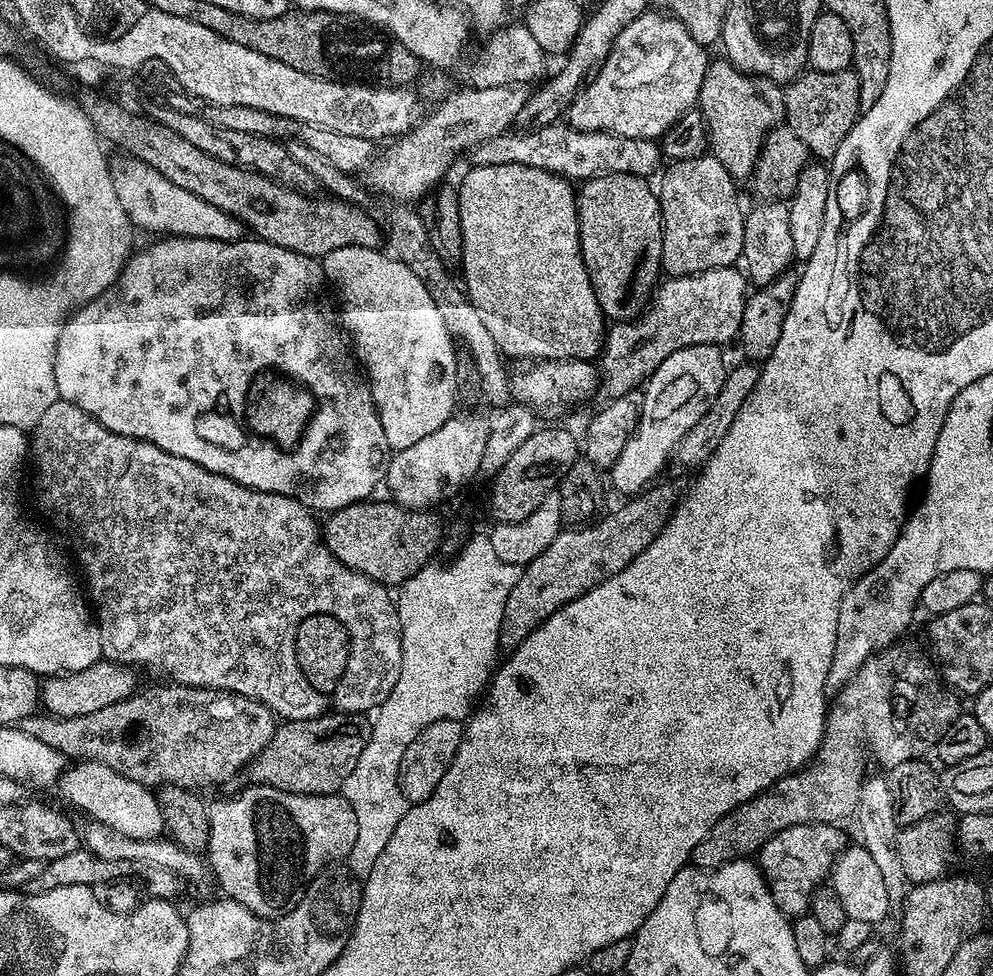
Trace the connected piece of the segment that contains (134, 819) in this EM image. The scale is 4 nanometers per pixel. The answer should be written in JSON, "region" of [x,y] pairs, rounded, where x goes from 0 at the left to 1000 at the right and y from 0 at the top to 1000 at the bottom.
{"region":[[[81,777],[69,782],[60,794],[59,807],[66,823],[82,828],[96,843],[111,846],[127,859],[155,861],[165,852],[161,821],[154,808],[119,793],[119,789],[111,789],[103,781]]]}

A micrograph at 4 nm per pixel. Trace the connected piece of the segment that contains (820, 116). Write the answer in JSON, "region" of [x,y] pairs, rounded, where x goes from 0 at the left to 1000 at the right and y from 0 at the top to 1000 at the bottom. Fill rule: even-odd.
{"region":[[[814,72],[790,90],[792,130],[808,141],[815,157],[822,162],[836,162],[848,150],[848,141],[867,118],[866,89],[861,73],[824,74]],[[830,160],[830,161],[826,161]]]}

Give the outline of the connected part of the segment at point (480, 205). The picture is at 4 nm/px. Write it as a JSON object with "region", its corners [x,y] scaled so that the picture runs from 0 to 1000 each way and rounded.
{"region":[[[506,168],[499,170],[475,170],[468,178],[467,185],[461,189],[463,199],[463,231],[465,232],[465,294],[471,308],[481,318],[489,338],[497,350],[504,356],[509,366],[520,365],[524,369],[591,369],[603,366],[610,343],[610,325],[608,319],[602,314],[598,293],[594,293],[594,281],[590,281],[590,273],[586,268],[584,259],[584,233],[582,232],[582,219],[580,218],[581,198],[577,190],[569,181],[558,176],[552,176],[549,172],[535,172],[526,168]]]}

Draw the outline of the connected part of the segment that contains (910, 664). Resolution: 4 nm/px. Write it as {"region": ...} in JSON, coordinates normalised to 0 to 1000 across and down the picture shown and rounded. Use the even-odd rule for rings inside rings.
{"region":[[[899,662],[880,669],[858,693],[850,706],[841,710],[840,720],[834,726],[834,738],[830,742],[830,755],[821,777],[805,791],[788,796],[776,807],[760,816],[755,822],[744,824],[739,831],[727,837],[717,847],[713,858],[701,868],[700,888],[720,891],[734,885],[736,881],[756,878],[764,874],[765,868],[775,859],[779,859],[779,855],[796,846],[845,845],[850,842],[846,840],[853,836],[858,838],[863,835],[863,828],[872,807],[872,803],[869,803],[870,782],[873,781],[874,774],[886,779],[890,770],[906,770],[906,779],[924,779],[934,776],[942,767],[949,751],[963,737],[965,726],[961,718],[955,717],[957,709],[945,692],[944,681],[934,671],[931,673],[918,664],[906,663]]]}

